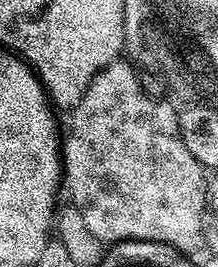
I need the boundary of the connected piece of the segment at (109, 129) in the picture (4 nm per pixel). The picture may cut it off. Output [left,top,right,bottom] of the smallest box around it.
[61,59,192,243]

